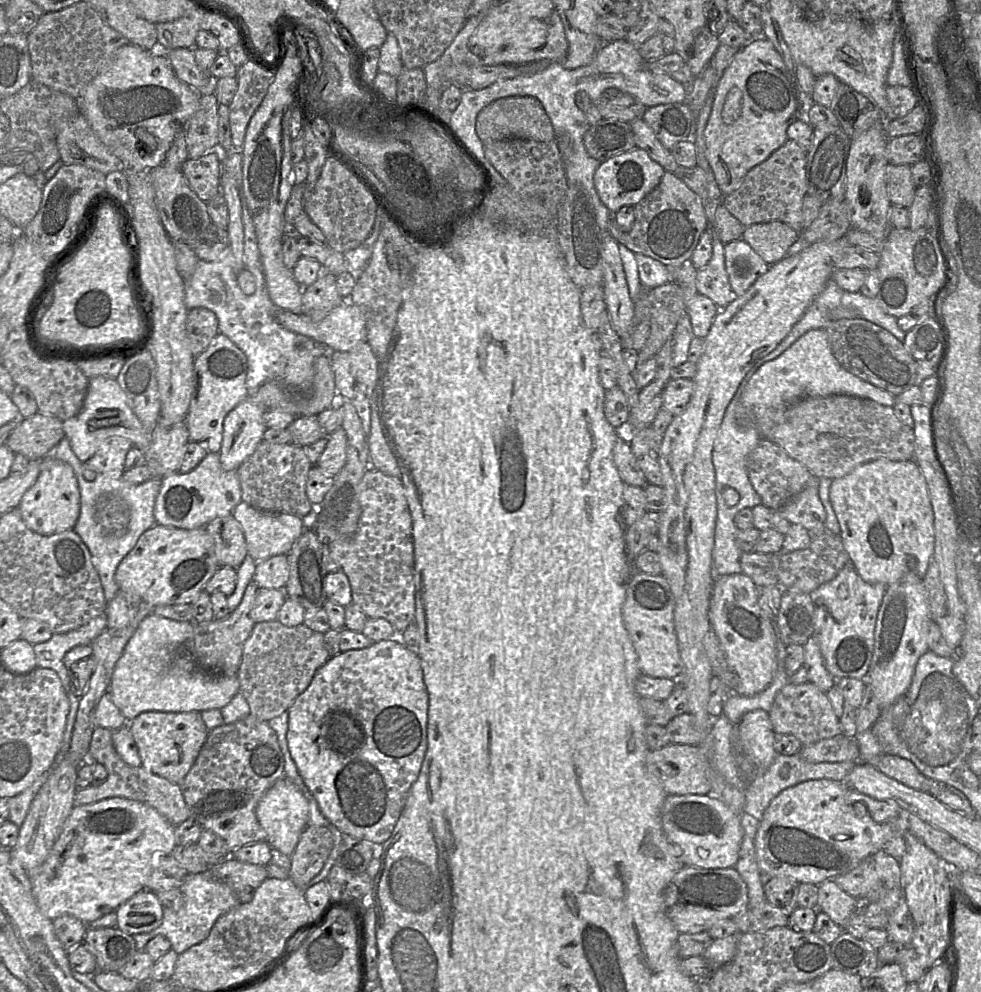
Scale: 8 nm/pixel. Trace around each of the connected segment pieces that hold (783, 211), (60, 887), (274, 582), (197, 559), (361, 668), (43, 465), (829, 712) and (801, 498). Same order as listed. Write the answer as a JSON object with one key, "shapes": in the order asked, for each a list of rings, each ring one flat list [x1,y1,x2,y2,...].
{"shapes":[[[788,139,784,145,774,151,767,159,748,171,740,187,723,198,723,205,744,227,755,223,777,220,786,223,799,235,803,230,802,203,807,193,806,161,807,150,797,142]],[[107,798,87,805,74,805,66,820,75,828,74,837,61,854,50,853,41,865,27,871,32,893,40,911,50,920,71,915,85,924,108,914,146,889,153,867,160,859,171,856,176,847,175,826,170,824,154,808,126,798]],[[280,554,256,562,253,581,259,588,283,590,289,576,287,555]],[[155,524,138,539,117,567,115,581,130,603,158,605,193,603,219,567,215,544,205,527,186,530]],[[394,640,330,657,288,711,288,748,322,815,340,832,383,844,402,814,427,751,429,698,416,650]],[[52,455,40,459,39,475,16,508,24,524,38,534,51,535,74,529,80,514,80,490,73,468]],[[810,682,785,685,777,692,768,715,775,734,793,735,802,747,842,734,839,717,834,713,826,693]],[[808,487,778,511,791,524,804,527,809,533,824,533,826,512,819,498,818,487]]]}

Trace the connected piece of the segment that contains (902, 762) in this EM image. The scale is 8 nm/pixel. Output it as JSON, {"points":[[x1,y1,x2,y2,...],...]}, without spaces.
{"points":[[882,754,868,761,884,775,915,790,928,792,928,778,907,759]]}

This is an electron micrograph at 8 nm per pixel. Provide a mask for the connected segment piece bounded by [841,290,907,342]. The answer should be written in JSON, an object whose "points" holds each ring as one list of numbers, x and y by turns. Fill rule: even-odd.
{"points":[[843,290,841,305,854,308,859,318,868,320,888,330,899,341,904,342,906,333,898,326,898,319,886,313,876,298,869,298,860,291,849,292]]}

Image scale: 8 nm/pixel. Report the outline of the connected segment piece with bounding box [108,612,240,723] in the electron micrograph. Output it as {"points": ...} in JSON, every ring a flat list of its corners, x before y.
{"points":[[155,613,146,616,128,640,124,651,117,661,111,677,108,693,126,719,127,723,147,711,161,712,202,712,221,709,239,692,237,675,225,675,201,667,184,650,193,636,196,622,175,621]]}

